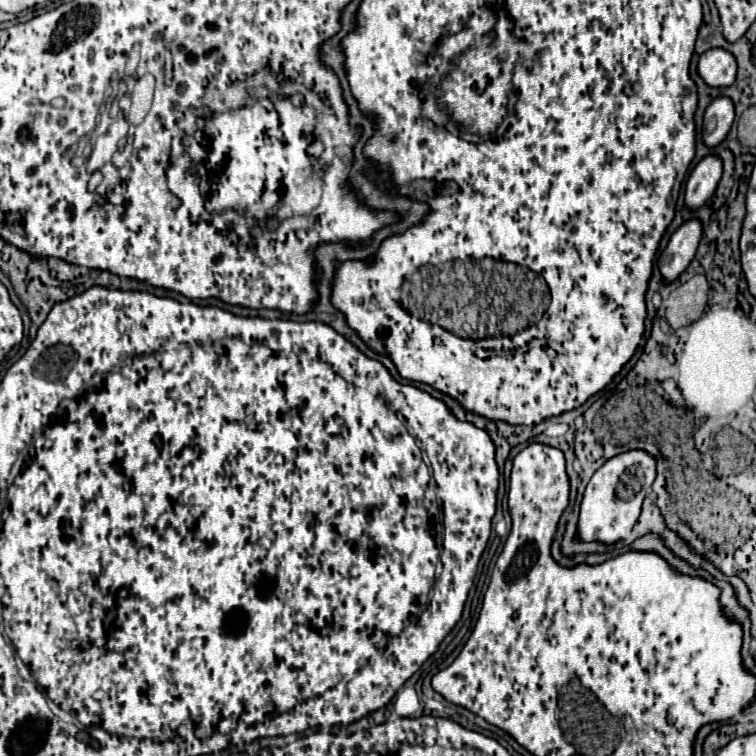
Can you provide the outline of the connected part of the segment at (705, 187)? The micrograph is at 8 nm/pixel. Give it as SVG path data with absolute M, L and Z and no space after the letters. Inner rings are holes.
M717 154L705 156L689 174L685 186L685 204L689 208L699 208L711 198L719 178L723 174L723 162L719 162Z

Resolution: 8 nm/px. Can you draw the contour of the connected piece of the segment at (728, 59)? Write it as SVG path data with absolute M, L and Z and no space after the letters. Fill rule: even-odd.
M723 48L707 50L699 60L699 74L709 86L729 86L735 80L737 60Z

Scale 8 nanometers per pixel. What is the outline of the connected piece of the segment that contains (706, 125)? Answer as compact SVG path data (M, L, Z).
M729 96L715 98L705 110L703 118L703 142L707 146L717 146L729 132L735 120L735 104Z

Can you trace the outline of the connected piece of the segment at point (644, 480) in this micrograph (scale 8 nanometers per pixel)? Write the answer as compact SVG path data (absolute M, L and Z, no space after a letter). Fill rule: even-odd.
M629 450L609 458L589 480L579 514L579 538L585 542L601 540L613 544L629 536L639 518L641 504L657 476L657 460L645 450Z

